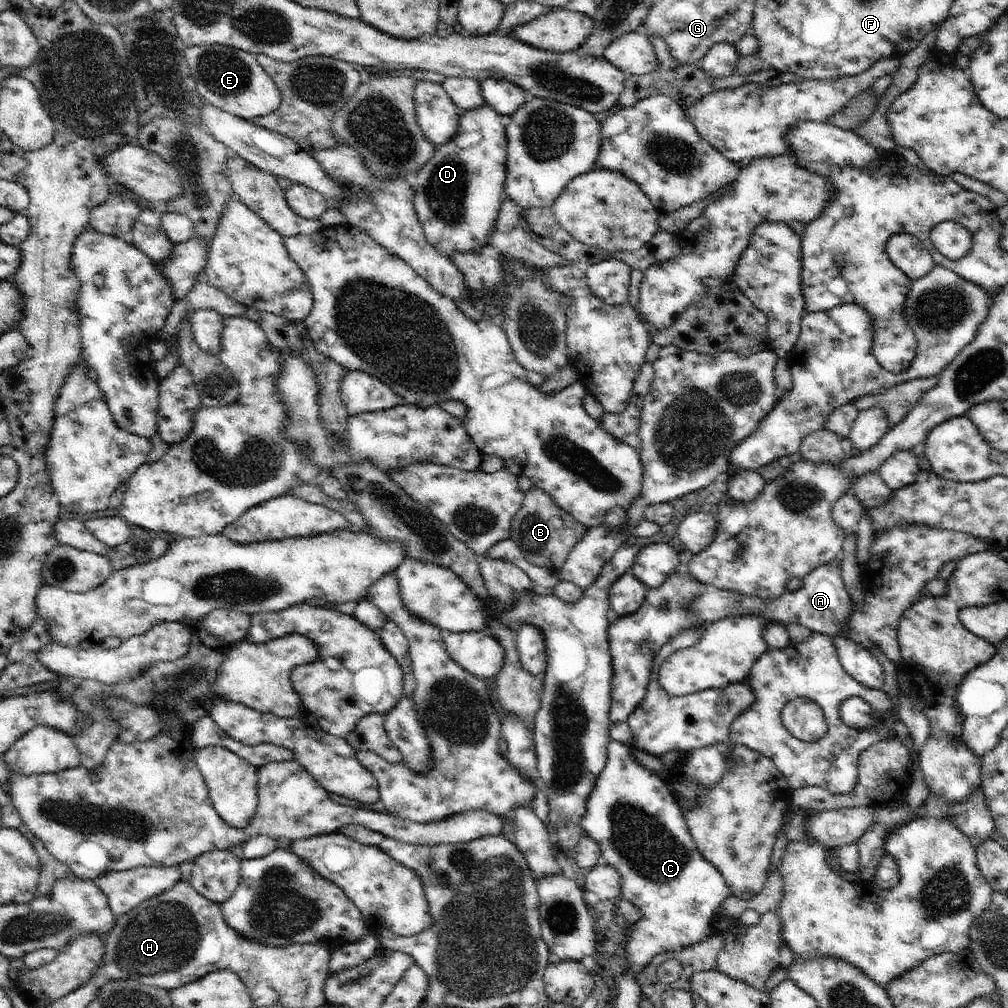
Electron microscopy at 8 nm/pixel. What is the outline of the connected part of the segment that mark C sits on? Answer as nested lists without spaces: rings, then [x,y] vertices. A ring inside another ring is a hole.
[[[616,741],[607,747],[605,768],[586,809],[581,828],[599,845],[602,862],[620,874],[623,898],[642,914],[631,927],[623,954],[634,975],[656,954],[682,951],[717,934],[717,910],[731,891],[720,872],[697,851],[669,786],[636,762],[630,747]]]

